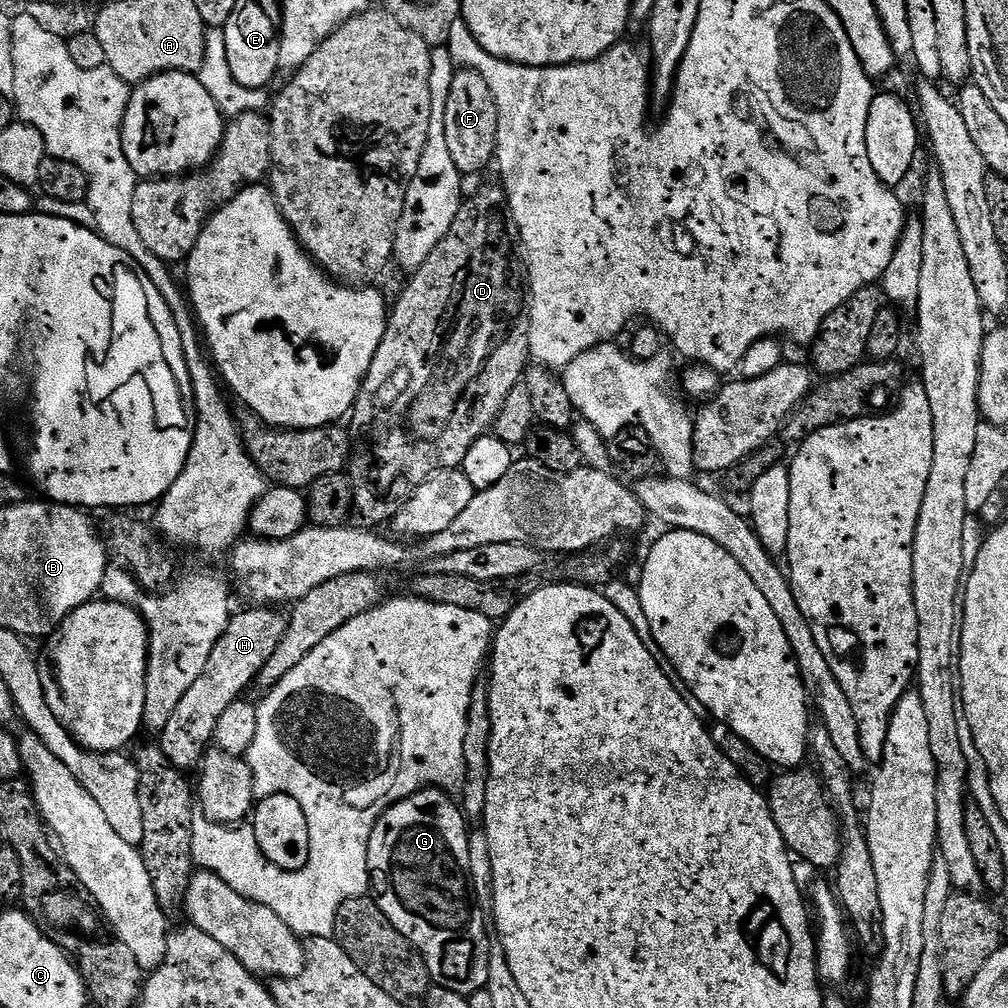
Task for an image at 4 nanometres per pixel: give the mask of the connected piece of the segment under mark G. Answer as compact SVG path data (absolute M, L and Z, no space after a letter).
M427 787L386 809L370 834L368 870L370 892L377 906L390 918L394 930L416 947L426 962L433 985L469 997L488 987L490 924L470 878L470 824L461 805L452 800L455 799L449 793Z

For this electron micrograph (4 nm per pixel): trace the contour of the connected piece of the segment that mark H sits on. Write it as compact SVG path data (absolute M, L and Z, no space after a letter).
M248 606L245 612L237 611L231 616L224 625L222 638L218 638L206 662L199 665L198 671L191 677L192 685L181 694L180 701L173 706L172 713L169 714L168 721L165 722L164 729L160 732L158 747L164 751L169 762L181 772L188 774L191 773L191 768L201 767L206 756L204 751L207 750L208 744L210 748L215 741L218 722L222 719L222 714L226 714L226 710L230 710L230 706L234 706L234 702L247 693L244 692L247 688L251 689L255 685L257 674L266 666L266 662L270 662L274 650L278 650L278 642L282 642L288 630L285 613L280 612L283 611L272 606Z

